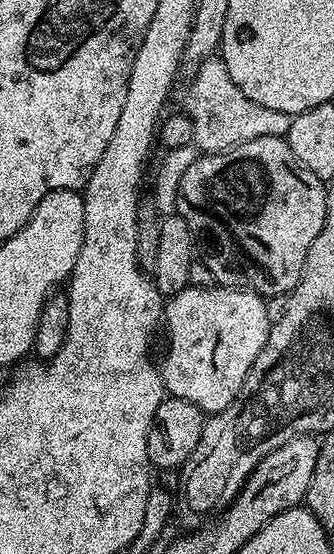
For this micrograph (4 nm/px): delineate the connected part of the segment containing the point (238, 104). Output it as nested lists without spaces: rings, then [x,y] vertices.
[[[216,55],[198,62],[195,71],[195,78],[187,85],[187,98],[182,108],[193,123],[194,144],[203,153],[224,153],[235,145],[249,143],[249,139],[286,138],[292,114],[253,103],[253,99],[249,99],[249,95],[245,95],[245,91],[233,83],[222,56]]]

